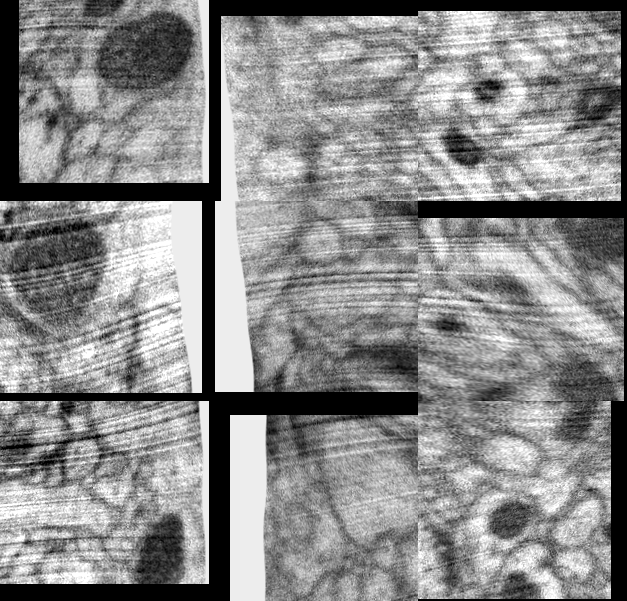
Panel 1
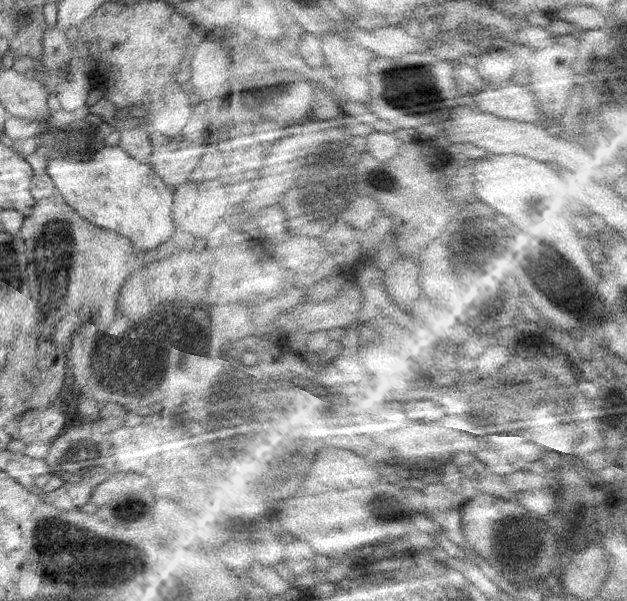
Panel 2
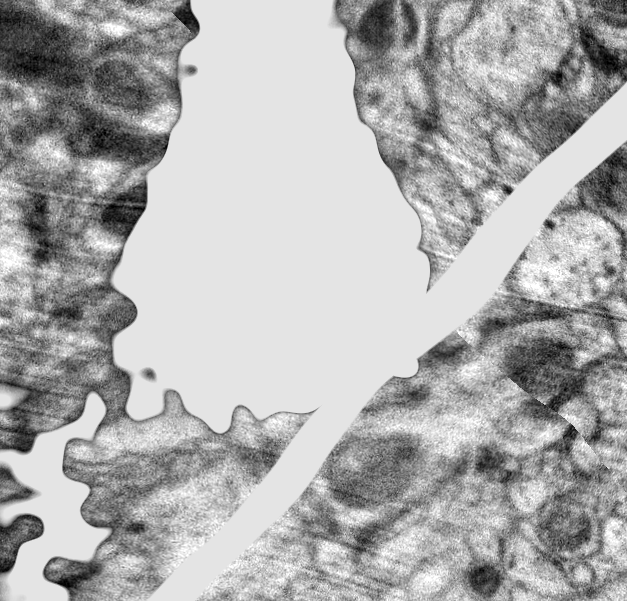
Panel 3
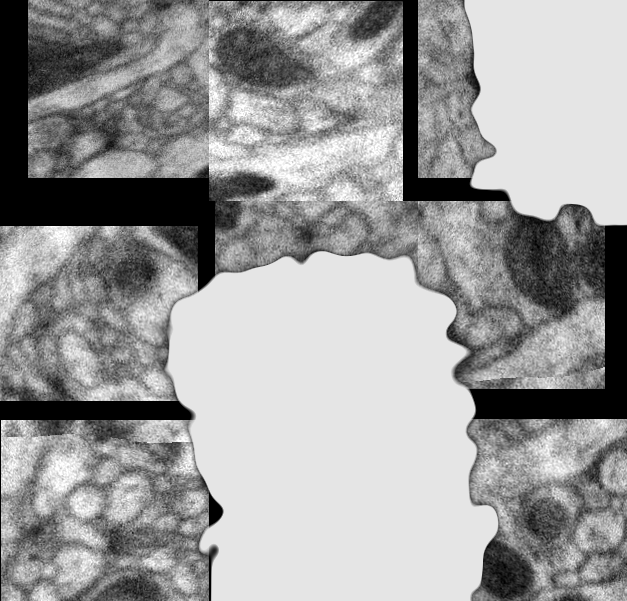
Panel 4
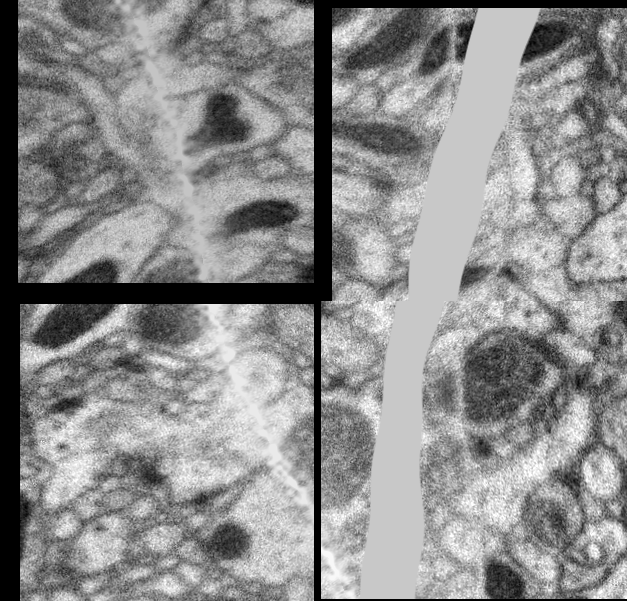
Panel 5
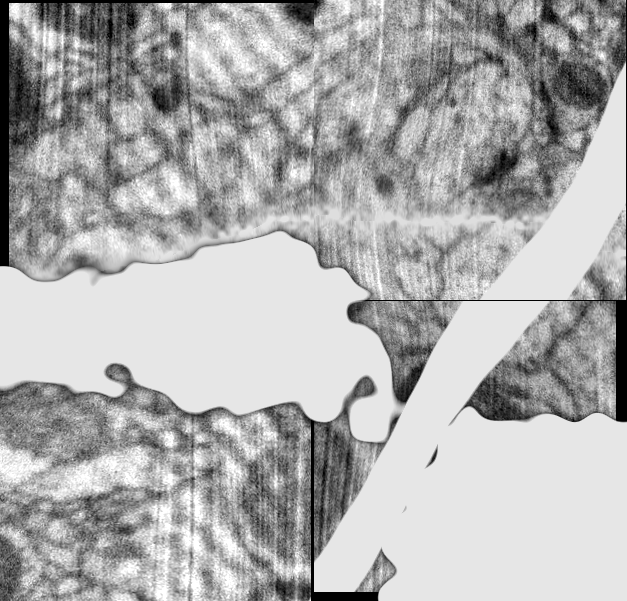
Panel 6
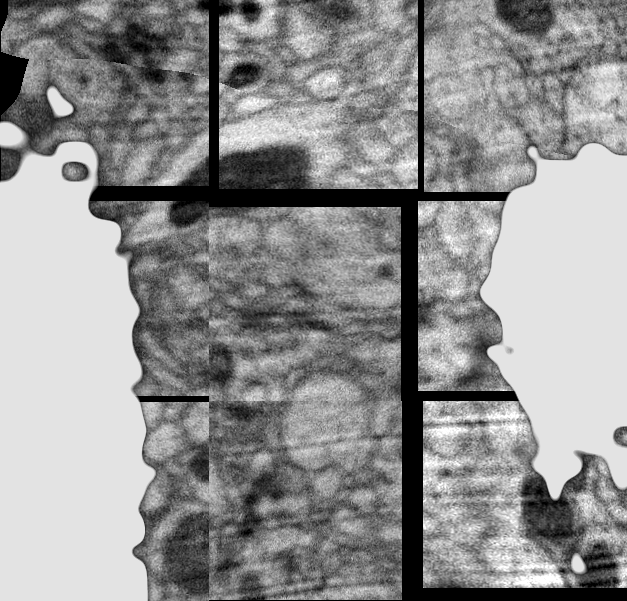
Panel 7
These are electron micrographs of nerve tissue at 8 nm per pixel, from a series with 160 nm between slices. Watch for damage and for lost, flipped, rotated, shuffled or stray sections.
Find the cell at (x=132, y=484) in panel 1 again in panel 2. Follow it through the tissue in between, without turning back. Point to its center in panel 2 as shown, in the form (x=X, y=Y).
(x=23, y=469)

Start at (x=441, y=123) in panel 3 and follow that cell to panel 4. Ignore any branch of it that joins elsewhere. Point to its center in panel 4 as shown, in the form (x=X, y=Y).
(x=481, y=146)

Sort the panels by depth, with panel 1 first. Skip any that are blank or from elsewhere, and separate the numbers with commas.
1, 7, 4, 5, 2, 6, 3

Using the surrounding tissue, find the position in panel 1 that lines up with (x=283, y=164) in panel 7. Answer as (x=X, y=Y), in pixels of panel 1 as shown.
(x=437, y=249)

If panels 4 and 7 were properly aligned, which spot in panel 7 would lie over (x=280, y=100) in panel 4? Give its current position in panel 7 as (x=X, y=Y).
(x=359, y=46)

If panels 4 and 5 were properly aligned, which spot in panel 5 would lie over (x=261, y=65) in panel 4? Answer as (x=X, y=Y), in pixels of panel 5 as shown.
(x=296, y=95)

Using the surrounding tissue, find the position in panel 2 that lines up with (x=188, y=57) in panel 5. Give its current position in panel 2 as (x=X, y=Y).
(x=474, y=25)

